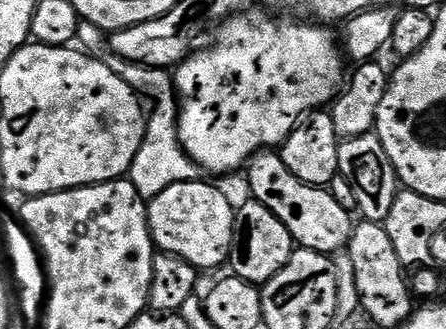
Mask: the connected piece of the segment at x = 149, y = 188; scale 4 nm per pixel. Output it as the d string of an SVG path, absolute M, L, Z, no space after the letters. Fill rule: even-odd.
M154 70L151 77L153 77L153 94L157 97L157 107L148 115L143 144L127 175L129 181L135 184L135 192L139 192L139 196L146 200L159 196L159 192L163 192L163 188L171 188L171 184L195 182L199 178L199 168L187 156L179 140L177 131L179 99L170 75L163 70Z

